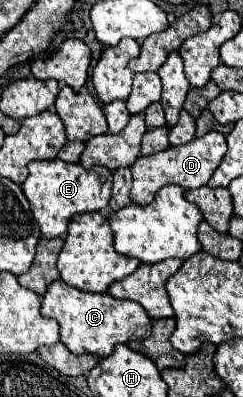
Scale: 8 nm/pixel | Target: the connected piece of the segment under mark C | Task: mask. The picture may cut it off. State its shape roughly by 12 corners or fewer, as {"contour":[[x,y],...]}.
{"contour":[[54,281],[42,315],[74,353],[146,339],[140,303]]}

